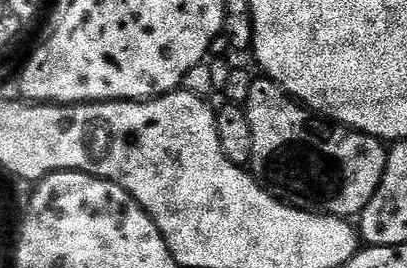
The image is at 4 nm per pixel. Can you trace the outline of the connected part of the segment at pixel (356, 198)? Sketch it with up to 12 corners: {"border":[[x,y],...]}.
{"border":[[252,83],[250,165],[276,200],[357,218],[386,170],[377,137]]}

